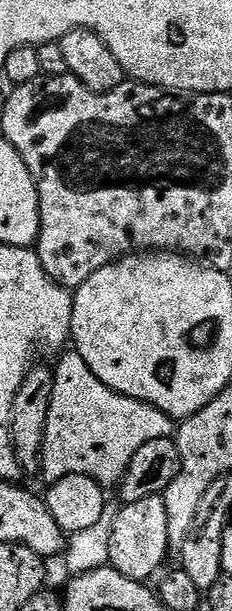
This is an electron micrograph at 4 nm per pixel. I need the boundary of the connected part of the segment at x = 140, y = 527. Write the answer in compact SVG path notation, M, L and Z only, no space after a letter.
M147 496L147 500L127 502L118 509L115 524L111 528L108 565L131 580L145 582L164 564L165 556L169 556L170 552L164 497Z

